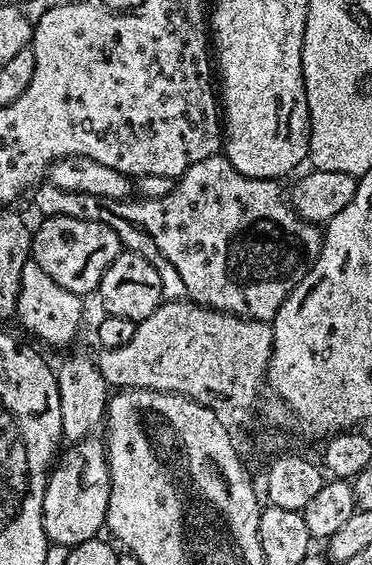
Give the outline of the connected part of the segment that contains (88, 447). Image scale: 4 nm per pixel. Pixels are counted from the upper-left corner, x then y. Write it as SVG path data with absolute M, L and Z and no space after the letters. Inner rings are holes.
M91 437L69 444L57 456L50 478L46 480L42 524L47 540L69 549L95 538L105 528L109 496L110 470L106 464L105 442Z

